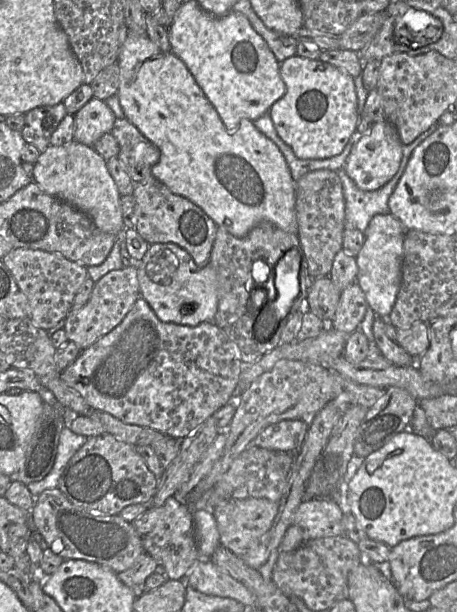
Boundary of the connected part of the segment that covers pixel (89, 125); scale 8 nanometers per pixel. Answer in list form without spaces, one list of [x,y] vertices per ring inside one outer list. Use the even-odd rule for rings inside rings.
[[[93,97],[74,114],[74,141],[93,147],[94,143],[106,133],[111,133],[116,116],[105,103]]]

